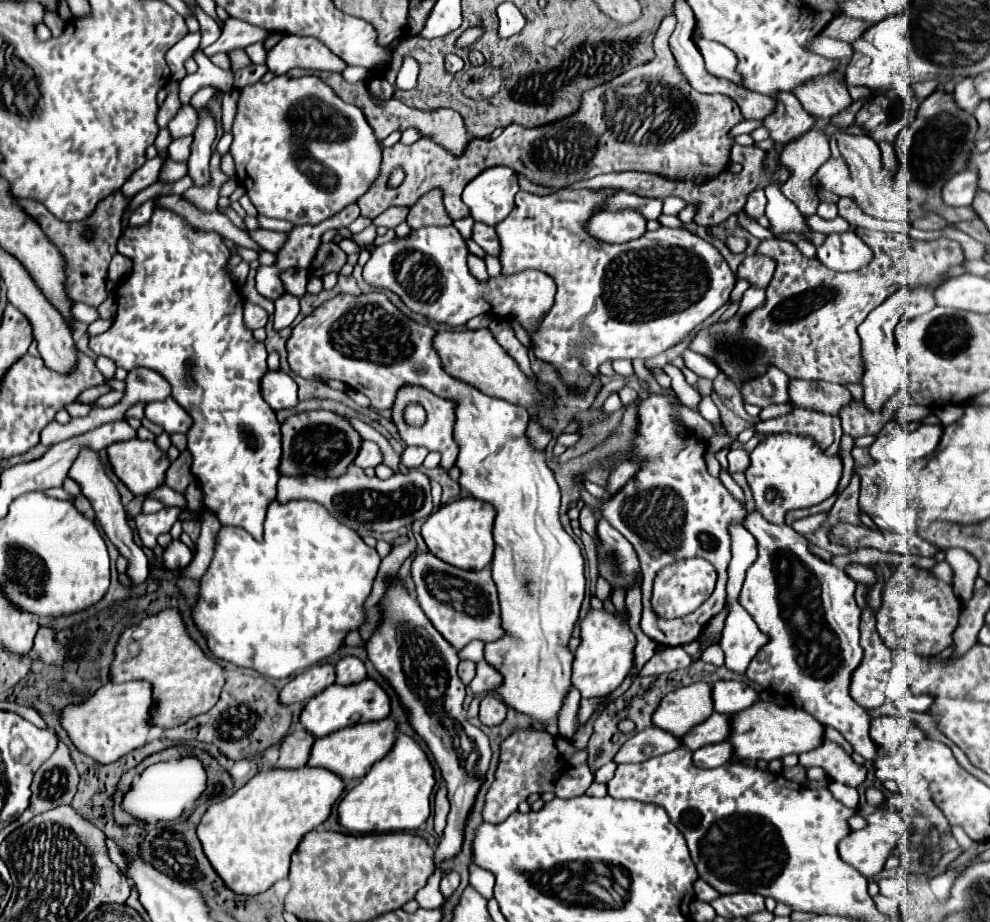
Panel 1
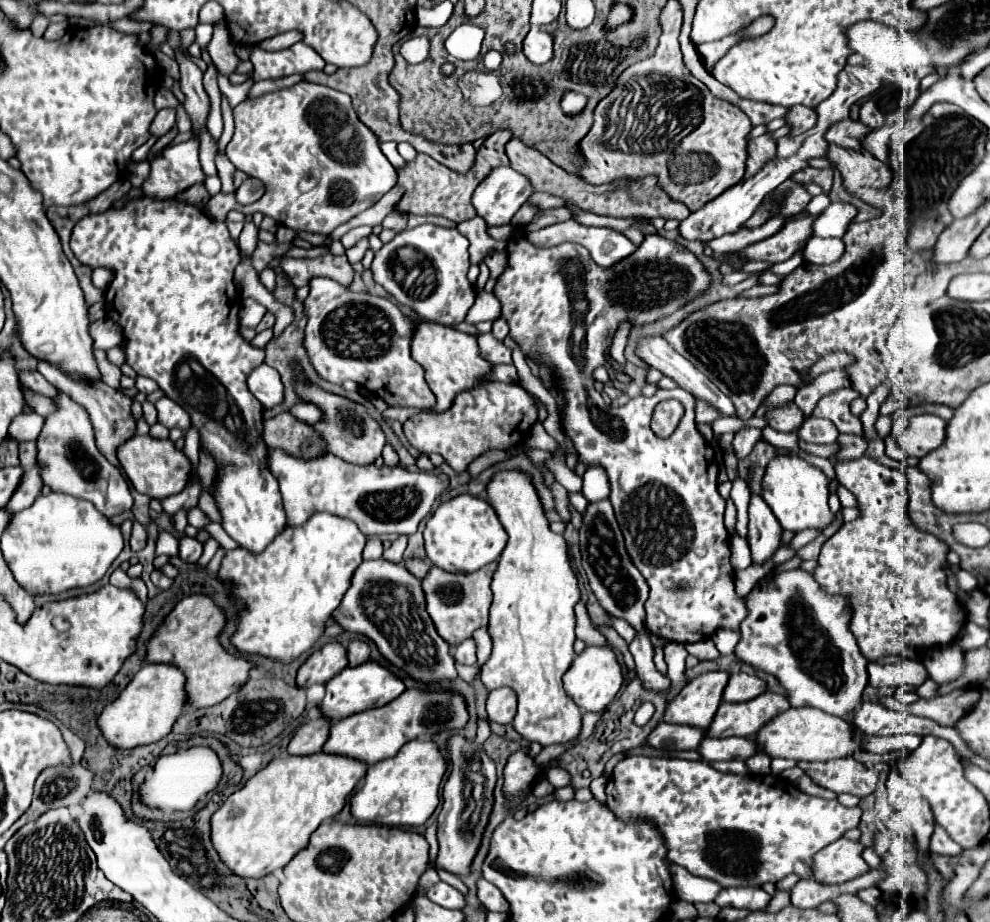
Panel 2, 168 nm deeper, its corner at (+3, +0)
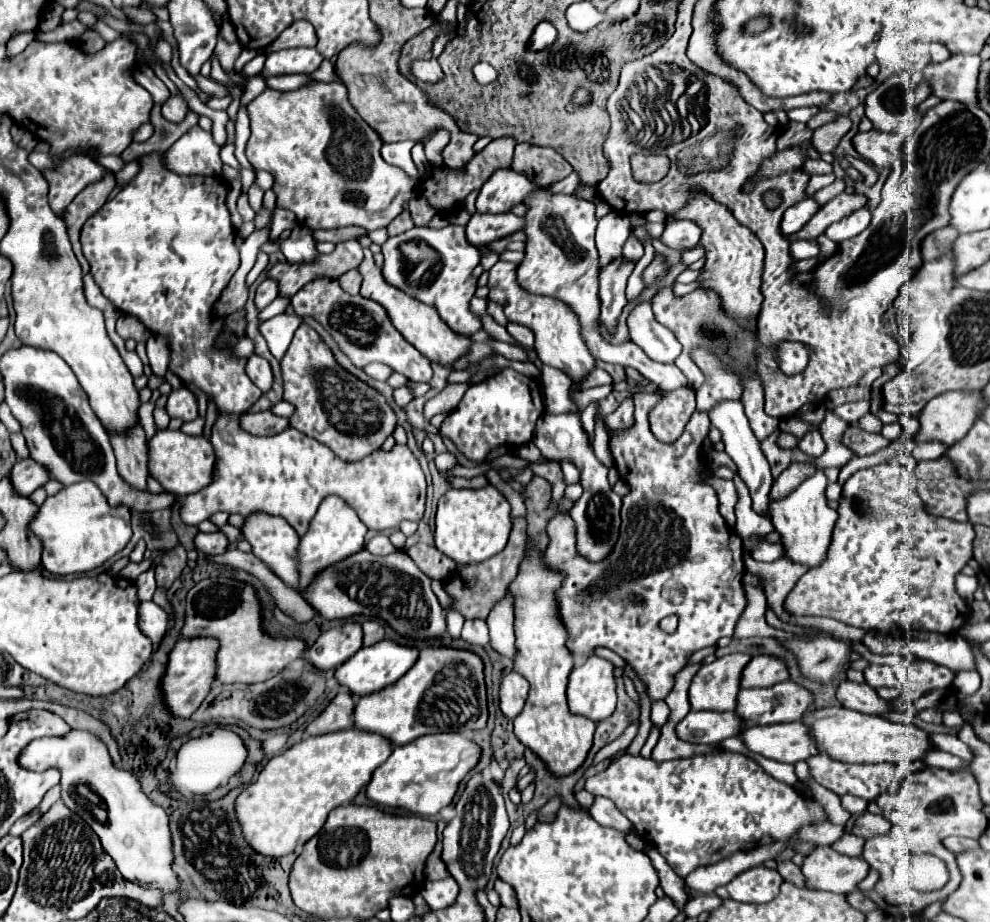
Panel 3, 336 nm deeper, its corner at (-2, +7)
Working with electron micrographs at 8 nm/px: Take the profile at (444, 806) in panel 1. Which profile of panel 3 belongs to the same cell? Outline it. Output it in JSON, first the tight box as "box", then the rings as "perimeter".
{"box":[425,820,451,880],"perimeter":[[[441,820],[441,822],[437,822],[437,846],[435,846],[435,850],[431,852],[431,856],[427,858],[427,864],[425,864],[425,874],[427,874],[427,878],[429,878],[429,880],[443,880],[443,878],[451,876],[451,874],[449,874],[449,870],[447,870],[447,866],[445,866],[445,864],[443,864],[443,860],[441,860],[441,832],[443,832],[444,828],[445,822],[443,822],[443,820]]]}

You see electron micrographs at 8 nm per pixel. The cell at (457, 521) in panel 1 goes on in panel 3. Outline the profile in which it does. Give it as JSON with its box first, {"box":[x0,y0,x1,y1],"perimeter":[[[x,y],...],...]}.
{"box":[435,488,511,564],"perimeter":[[[497,488],[447,490],[437,506],[435,548],[457,564],[477,564],[499,554],[511,532],[511,506]]]}

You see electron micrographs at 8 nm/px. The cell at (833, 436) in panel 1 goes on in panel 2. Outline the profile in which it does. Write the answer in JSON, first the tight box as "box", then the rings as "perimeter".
{"box":[814,455,966,661],"perimeter":[[[866,455],[848,461],[832,459],[832,465],[836,471],[836,479],[856,495],[860,517],[856,521],[844,523],[822,545],[814,577],[828,593],[848,595],[854,607],[850,629],[856,635],[862,655],[868,661],[878,661],[884,657],[900,655],[900,649],[904,647],[922,649],[952,643],[952,639],[960,633],[962,625],[966,623],[966,609],[960,605],[956,595],[946,585],[946,573],[942,571],[948,553],[946,545],[938,537],[918,531],[906,513],[908,481],[904,471],[886,467]]]}

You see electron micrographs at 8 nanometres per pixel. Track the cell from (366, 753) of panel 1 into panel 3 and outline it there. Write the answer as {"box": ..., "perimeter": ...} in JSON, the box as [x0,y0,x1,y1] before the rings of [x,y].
{"box":[355,640,489,746],"perimeter":[[[431,640],[421,648],[413,668],[399,678],[399,684],[391,684],[391,688],[383,688],[383,692],[373,692],[357,700],[355,726],[377,732],[395,746],[437,732],[481,730],[489,718],[483,668],[483,660],[477,654]]]}

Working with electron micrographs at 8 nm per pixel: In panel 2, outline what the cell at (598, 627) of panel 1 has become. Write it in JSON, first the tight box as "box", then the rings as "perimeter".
{"box":[564,645,622,711],"perimeter":[[[588,645],[576,659],[572,661],[570,669],[564,673],[564,689],[570,693],[574,703],[584,709],[584,711],[602,711],[618,693],[622,685],[622,667],[618,663],[616,653],[612,651],[610,645],[604,647],[594,647]]]}

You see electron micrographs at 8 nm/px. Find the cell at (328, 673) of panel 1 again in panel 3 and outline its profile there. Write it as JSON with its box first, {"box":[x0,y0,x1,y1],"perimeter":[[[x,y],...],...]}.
{"box":[309,622,363,670],"perimeter":[[[349,622],[321,634],[309,648],[309,658],[317,668],[329,670],[349,660],[361,646],[363,646],[361,624]]]}

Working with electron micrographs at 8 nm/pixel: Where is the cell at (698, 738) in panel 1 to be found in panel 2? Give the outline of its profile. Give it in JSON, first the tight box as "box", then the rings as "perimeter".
{"box":[706,693,790,737],"perimeter":[[[762,693],[744,703],[720,703],[706,737],[750,737],[790,705],[784,695]]]}

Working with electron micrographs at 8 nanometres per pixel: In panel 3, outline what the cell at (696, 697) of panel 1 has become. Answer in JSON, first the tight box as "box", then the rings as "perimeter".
{"box":[689,654,751,710],"perimeter":[[[729,654],[711,664],[703,664],[689,688],[693,710],[735,710],[741,688],[741,672],[751,660],[749,654]]]}

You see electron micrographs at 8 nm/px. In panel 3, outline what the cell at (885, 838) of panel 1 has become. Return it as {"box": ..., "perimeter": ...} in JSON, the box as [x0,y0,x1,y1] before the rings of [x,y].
{"box":[801,846,869,894],"perimeter":[[[817,846],[803,862],[801,872],[805,876],[805,886],[819,892],[851,894],[857,890],[859,882],[867,876],[869,864],[859,858],[841,856],[829,846]]]}

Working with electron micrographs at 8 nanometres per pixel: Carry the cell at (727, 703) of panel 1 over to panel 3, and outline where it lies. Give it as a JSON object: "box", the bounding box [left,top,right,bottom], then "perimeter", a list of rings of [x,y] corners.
{"box":[743,654,789,688],"perimeter":[[[761,654],[751,658],[751,662],[743,670],[743,688],[767,688],[779,682],[789,680],[789,670],[787,664],[781,658]]]}

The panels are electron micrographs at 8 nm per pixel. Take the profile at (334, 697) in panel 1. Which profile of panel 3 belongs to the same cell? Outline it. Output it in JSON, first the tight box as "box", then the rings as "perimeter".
{"box":[335,640,417,696],"perimeter":[[[379,640],[371,646],[363,646],[355,656],[351,656],[337,672],[335,678],[339,680],[339,684],[347,686],[353,694],[363,696],[363,694],[373,694],[393,682],[397,682],[417,660],[417,648],[415,646],[405,646],[399,644],[395,640]]]}

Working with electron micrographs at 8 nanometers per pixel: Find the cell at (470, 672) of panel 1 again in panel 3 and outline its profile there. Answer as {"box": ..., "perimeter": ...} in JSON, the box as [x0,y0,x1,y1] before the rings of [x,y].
{"box":[461,618,489,646],"perimeter":[[[477,618],[477,620],[465,620],[461,636],[471,642],[471,644],[481,644],[485,646],[489,642],[489,632],[487,632],[487,622]]]}

